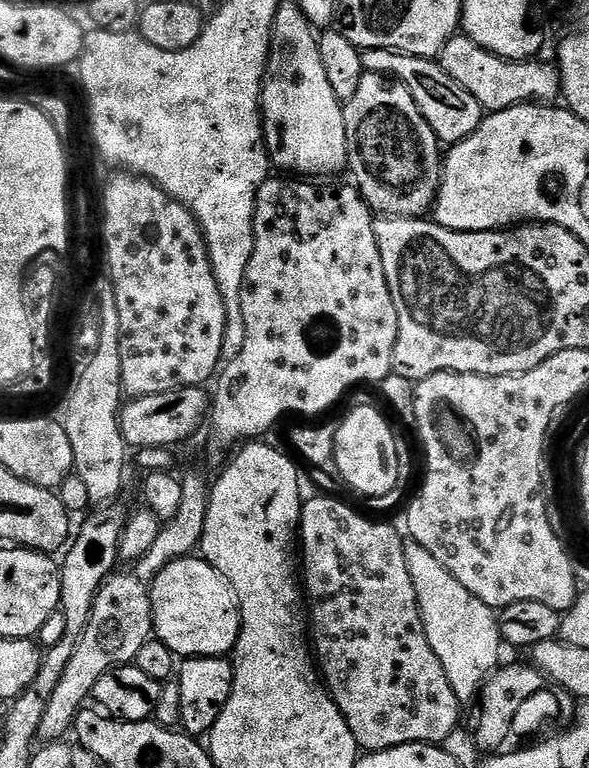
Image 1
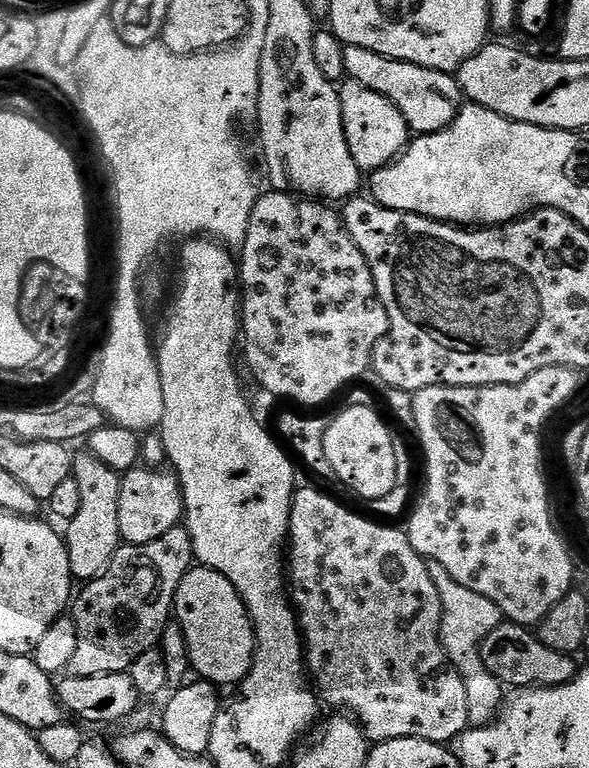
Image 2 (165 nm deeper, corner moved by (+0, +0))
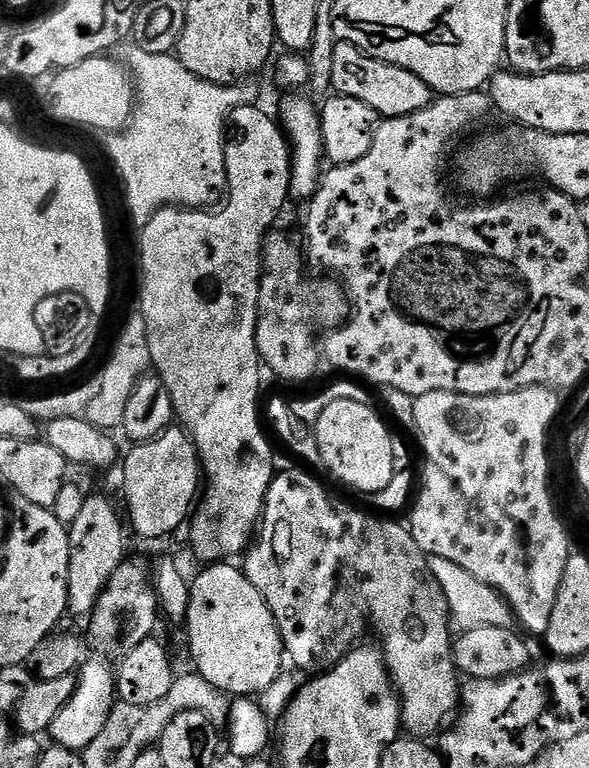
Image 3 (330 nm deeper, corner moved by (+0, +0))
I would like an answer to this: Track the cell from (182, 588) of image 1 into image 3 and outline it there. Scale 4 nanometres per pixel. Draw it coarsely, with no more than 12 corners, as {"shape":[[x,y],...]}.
{"shape":[[232,562],[190,584],[195,671],[232,698],[280,677],[270,606]]}

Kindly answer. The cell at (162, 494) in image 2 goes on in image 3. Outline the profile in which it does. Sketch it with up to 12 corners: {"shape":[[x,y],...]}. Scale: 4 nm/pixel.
{"shape":[[173,426],[122,460],[131,531],[185,527],[202,488],[196,443]]}

